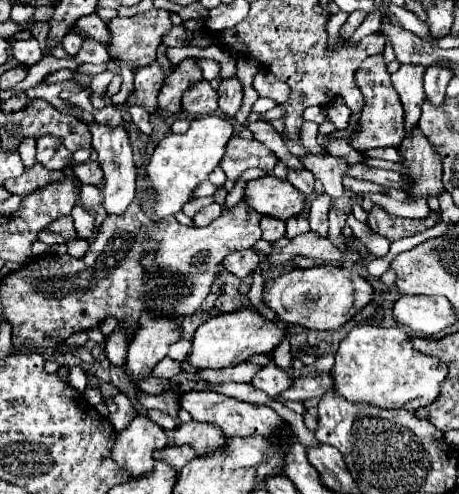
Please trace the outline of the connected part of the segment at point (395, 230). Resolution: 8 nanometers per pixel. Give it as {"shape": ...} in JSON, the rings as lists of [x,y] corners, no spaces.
{"shape":[[[374,205],[372,211],[368,213],[368,227],[374,233],[386,237],[388,241],[398,241],[404,237],[424,233],[426,229],[434,227],[438,221],[440,221],[440,213],[436,211],[430,211],[430,215],[424,219],[402,219],[386,213],[380,205]]]}

